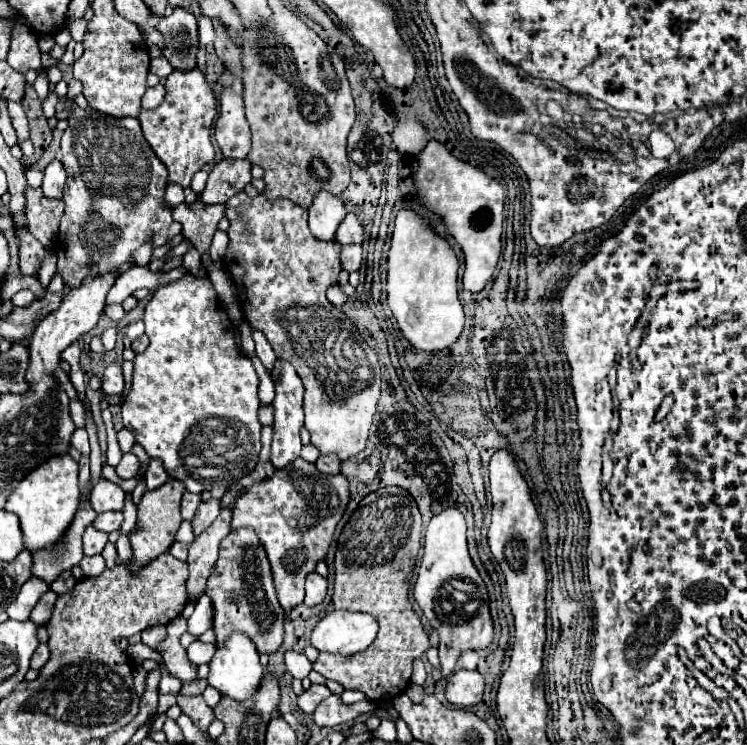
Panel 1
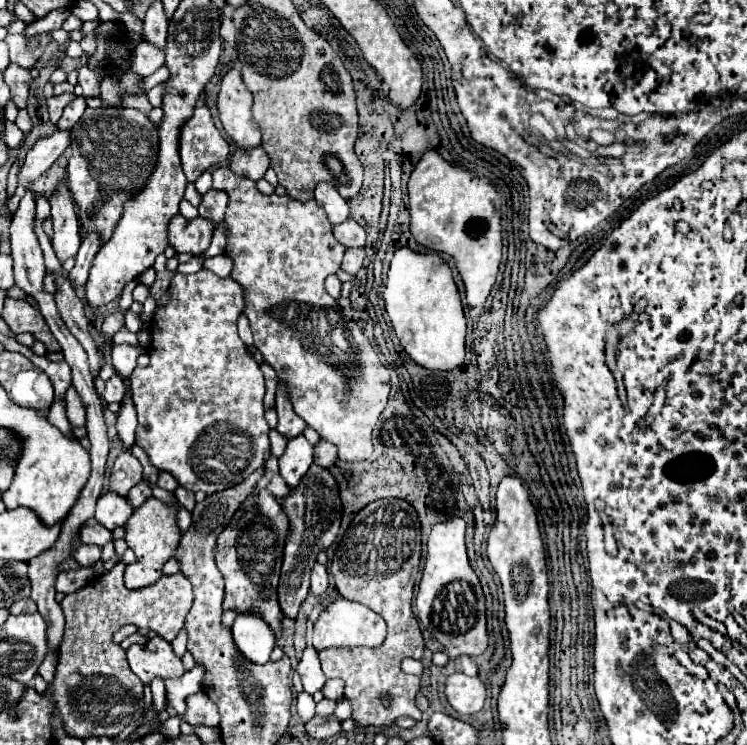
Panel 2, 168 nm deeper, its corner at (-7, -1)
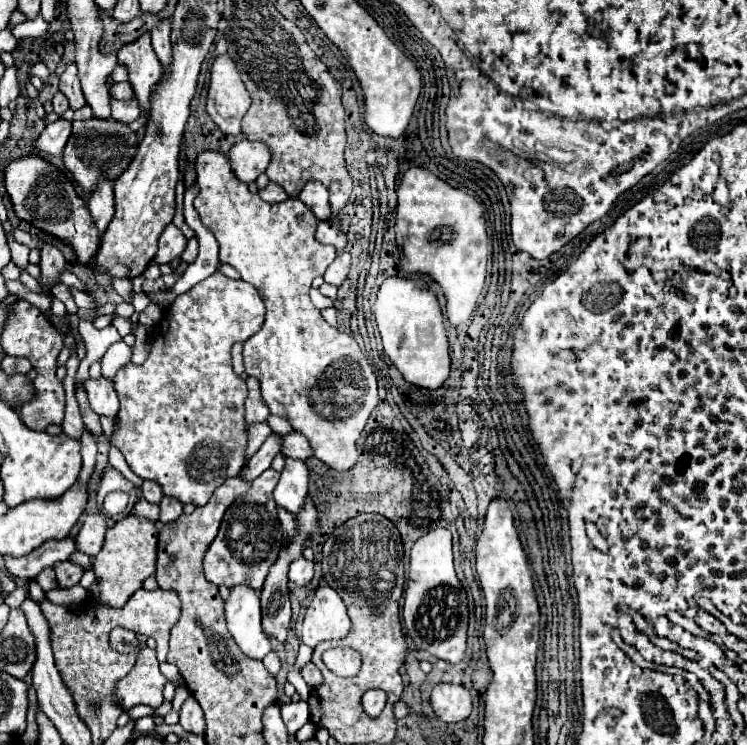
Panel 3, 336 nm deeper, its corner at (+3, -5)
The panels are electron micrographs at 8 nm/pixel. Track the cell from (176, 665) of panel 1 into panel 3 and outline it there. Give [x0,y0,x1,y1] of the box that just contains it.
[116,647,166,709]

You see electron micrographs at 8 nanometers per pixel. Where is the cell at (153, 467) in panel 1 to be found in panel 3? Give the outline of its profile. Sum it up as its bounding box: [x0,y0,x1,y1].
[142,481,164,503]

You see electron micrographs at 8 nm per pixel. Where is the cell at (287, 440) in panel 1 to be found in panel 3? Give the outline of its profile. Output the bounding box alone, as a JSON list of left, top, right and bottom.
[274,457,308,513]

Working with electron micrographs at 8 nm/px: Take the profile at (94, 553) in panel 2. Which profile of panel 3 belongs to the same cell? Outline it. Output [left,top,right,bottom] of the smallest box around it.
[54,561,84,587]

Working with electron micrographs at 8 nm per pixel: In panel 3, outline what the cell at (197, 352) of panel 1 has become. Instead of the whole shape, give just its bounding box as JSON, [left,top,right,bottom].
[112,273,264,505]

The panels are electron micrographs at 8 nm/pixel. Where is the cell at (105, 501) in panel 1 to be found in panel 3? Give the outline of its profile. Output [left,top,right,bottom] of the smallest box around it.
[76,513,108,557]

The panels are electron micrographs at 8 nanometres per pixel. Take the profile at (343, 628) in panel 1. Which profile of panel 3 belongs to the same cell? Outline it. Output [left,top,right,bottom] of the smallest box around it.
[302,585,352,647]

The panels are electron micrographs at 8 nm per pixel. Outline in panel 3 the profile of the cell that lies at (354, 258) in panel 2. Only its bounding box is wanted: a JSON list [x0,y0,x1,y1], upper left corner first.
[324,253,350,285]

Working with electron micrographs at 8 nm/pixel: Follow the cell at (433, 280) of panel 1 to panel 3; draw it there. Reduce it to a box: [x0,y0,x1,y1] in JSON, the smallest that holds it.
[372,277,450,389]

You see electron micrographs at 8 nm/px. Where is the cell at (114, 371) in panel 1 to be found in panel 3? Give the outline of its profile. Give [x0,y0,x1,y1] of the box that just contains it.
[84,377,118,417]

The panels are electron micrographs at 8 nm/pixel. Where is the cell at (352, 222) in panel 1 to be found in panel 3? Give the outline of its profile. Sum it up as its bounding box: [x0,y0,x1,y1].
[316,221,346,251]

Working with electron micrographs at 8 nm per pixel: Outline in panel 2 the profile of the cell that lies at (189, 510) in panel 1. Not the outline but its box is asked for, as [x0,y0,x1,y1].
[174,487,196,511]

